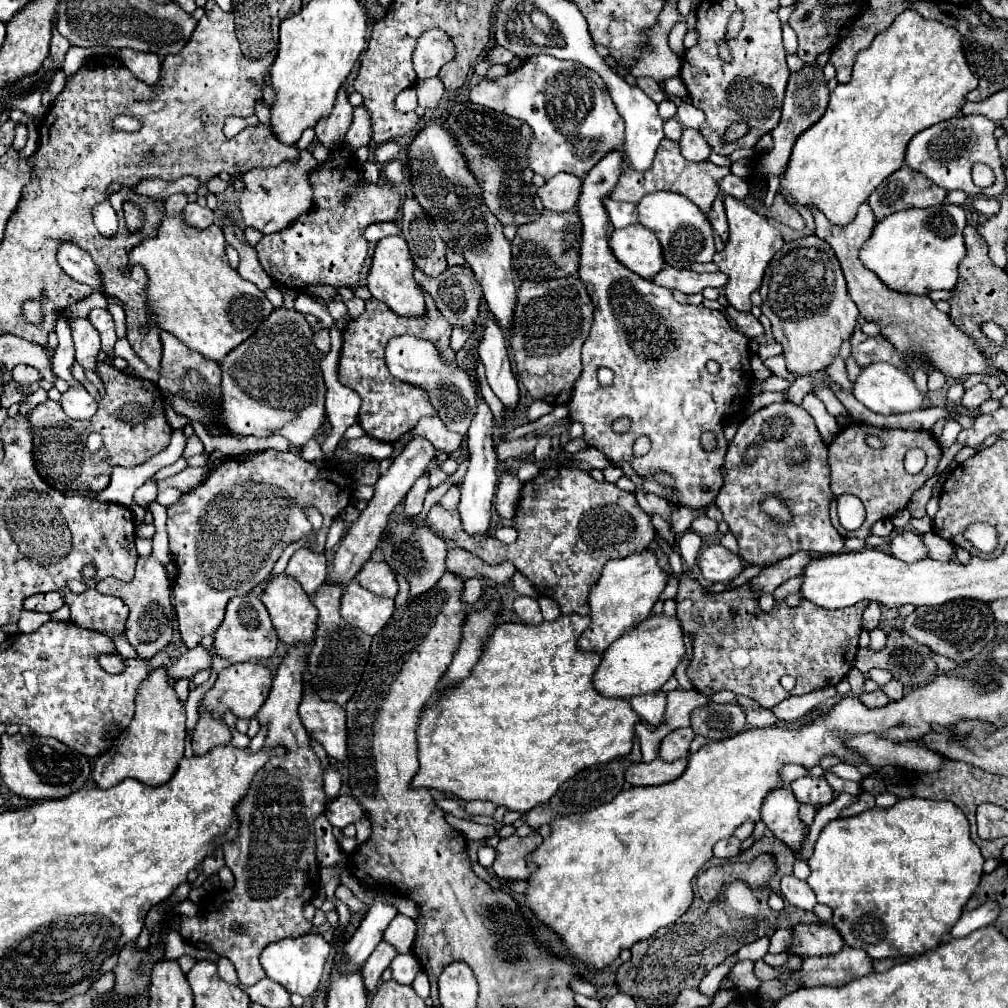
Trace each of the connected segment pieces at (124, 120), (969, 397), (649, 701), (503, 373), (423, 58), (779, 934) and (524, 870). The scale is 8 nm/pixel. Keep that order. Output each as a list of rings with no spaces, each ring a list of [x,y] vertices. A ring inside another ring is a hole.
[[[117,116],[113,120],[113,128],[115,130],[125,130],[125,132],[135,132],[141,128],[141,122],[135,120],[135,118],[129,118],[129,116]]]
[[[977,384],[977,386],[969,388],[969,390],[965,390],[965,396],[963,396],[961,404],[967,410],[977,410],[989,398],[991,398],[991,390],[987,388],[987,384]]]
[[[653,692],[647,696],[635,696],[635,698],[629,698],[629,704],[649,724],[653,724],[653,726],[663,724],[663,712],[665,712],[665,704],[667,704],[665,694]]]
[[[485,318],[483,338],[479,342],[477,354],[485,366],[485,374],[491,390],[495,392],[495,396],[499,396],[499,400],[509,412],[515,412],[519,404],[519,386],[511,372],[505,336],[501,328],[493,322],[493,318]]]
[[[431,28],[419,36],[415,52],[413,52],[413,66],[419,80],[435,78],[443,64],[455,58],[455,44],[447,32],[439,28]]]
[[[778,929],[777,932],[771,936],[771,946],[769,946],[769,952],[771,952],[771,954],[783,952],[789,944],[791,944],[791,930]]]
[[[533,832],[525,838],[521,836],[509,836],[509,838],[503,838],[495,852],[497,852],[497,858],[493,862],[493,872],[499,880],[527,880],[529,874],[537,868],[533,866],[527,856],[539,848],[539,844],[543,842],[541,834],[539,832]]]

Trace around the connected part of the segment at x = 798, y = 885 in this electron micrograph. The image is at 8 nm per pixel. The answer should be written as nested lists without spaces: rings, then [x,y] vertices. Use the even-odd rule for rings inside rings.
[[[783,876],[781,878],[781,894],[787,902],[791,902],[793,906],[803,908],[803,910],[813,910],[813,906],[817,904],[815,894],[809,888],[809,884],[795,878],[795,876]]]

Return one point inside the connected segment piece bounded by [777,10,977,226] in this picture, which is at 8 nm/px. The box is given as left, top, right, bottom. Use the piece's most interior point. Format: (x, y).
(914, 75)

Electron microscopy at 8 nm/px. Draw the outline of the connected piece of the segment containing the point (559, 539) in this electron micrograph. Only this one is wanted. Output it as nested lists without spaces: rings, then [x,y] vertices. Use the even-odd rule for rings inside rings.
[[[551,466],[529,480],[515,508],[515,528],[519,538],[515,544],[503,544],[493,536],[467,536],[463,532],[459,510],[447,512],[435,504],[427,516],[431,528],[457,546],[473,552],[487,564],[513,562],[515,568],[529,578],[539,596],[553,598],[561,614],[589,614],[589,588],[601,576],[603,564],[611,558],[625,558],[643,552],[655,538],[651,516],[645,514],[635,494],[619,490],[615,484],[597,482],[591,474],[567,466]]]

